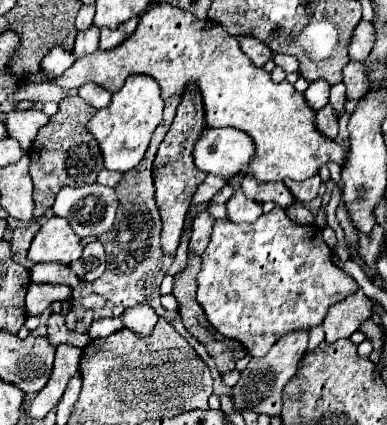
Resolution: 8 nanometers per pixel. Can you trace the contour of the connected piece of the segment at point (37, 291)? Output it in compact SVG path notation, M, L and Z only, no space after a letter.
M31 284L25 297L25 309L29 316L39 316L53 302L67 302L69 314L65 316L67 328L75 330L77 316L73 312L73 288L71 286L53 286L53 284Z

